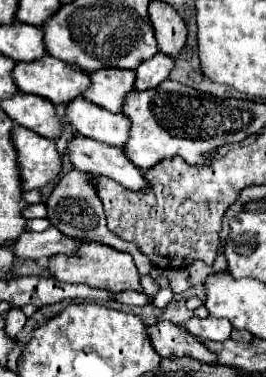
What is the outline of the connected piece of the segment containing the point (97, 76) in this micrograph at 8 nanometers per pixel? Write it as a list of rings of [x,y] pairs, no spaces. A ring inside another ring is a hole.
[[[99,69],[91,73],[91,81],[91,89],[87,89],[83,97],[113,113],[121,113],[125,95],[135,89],[135,71]]]

